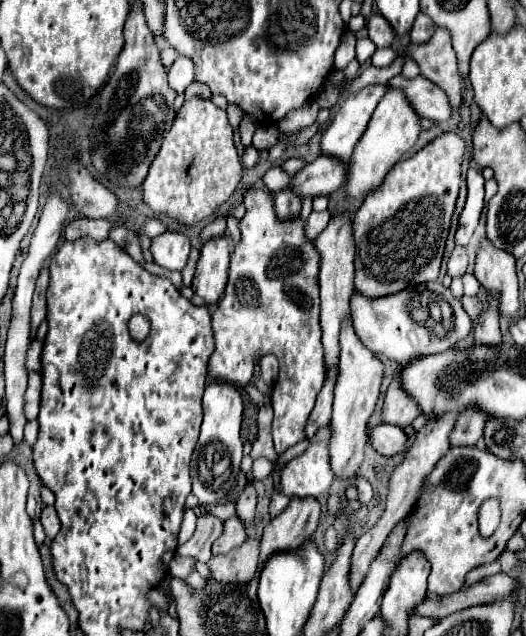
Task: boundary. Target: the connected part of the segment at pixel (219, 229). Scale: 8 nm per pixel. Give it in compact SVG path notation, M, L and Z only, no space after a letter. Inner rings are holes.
M219 217L219 219L211 221L211 223L201 231L201 239L203 239L203 241L209 241L209 239L213 239L213 237L225 235L225 229L227 229L227 219L225 219L225 217Z

